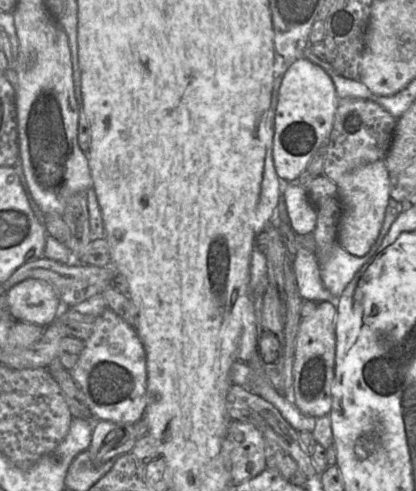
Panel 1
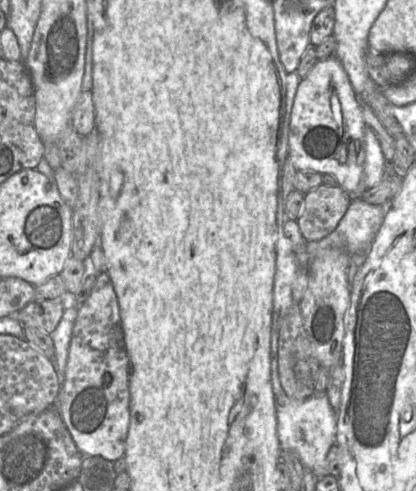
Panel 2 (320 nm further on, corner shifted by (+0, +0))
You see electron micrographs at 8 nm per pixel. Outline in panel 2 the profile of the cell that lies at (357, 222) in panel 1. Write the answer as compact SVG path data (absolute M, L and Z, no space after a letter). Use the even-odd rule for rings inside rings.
M335 56L320 59L297 87L290 117L288 157L297 171L331 174L346 193L357 199L363 189L366 123L362 103L341 62Z

